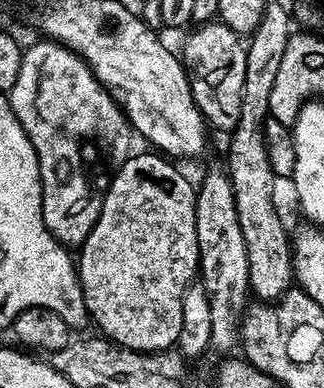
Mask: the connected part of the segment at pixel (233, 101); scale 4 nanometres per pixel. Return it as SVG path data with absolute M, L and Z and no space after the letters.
M220 21L194 26L189 33L185 39L183 62L195 105L200 109L206 124L224 133L231 133L238 125L239 109L243 105L243 76L247 70L246 44L242 36Z

